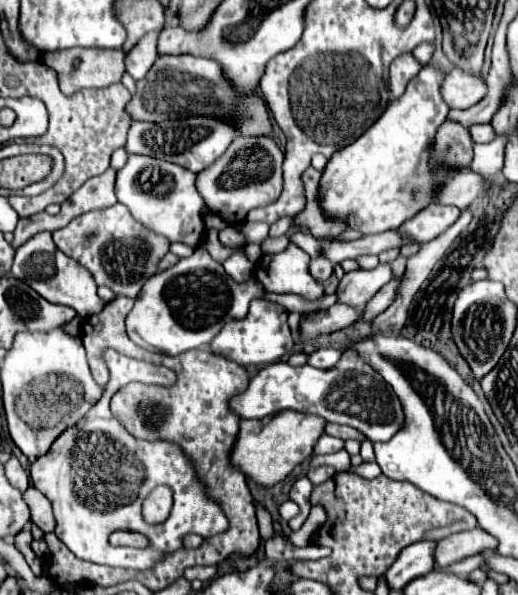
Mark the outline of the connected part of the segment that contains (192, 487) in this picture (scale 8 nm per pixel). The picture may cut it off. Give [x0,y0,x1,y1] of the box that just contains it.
[29,350,229,570]

